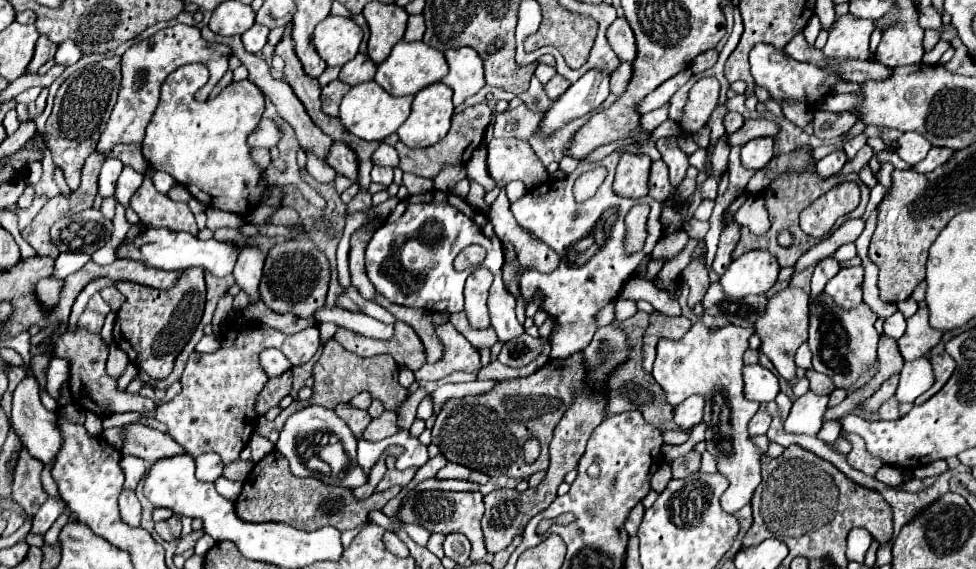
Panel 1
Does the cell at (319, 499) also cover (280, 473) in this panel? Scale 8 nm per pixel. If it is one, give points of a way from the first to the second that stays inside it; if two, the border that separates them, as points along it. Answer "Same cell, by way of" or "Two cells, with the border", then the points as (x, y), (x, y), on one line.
Same cell, by way of (296, 493)

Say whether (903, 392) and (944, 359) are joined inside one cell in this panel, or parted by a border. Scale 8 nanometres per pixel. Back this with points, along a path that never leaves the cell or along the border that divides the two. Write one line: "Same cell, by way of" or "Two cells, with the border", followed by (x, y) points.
Two cells, with the border (915, 403), (918, 396), (921, 396), (934, 384), (935, 378), (929, 358)

